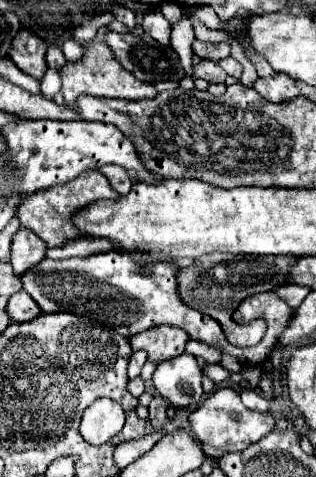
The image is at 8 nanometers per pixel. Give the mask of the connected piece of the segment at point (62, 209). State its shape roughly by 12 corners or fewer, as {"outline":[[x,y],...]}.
{"outline":[[100,171],[42,189],[18,207],[20,227],[48,247],[78,239],[70,215],[116,199]]}

